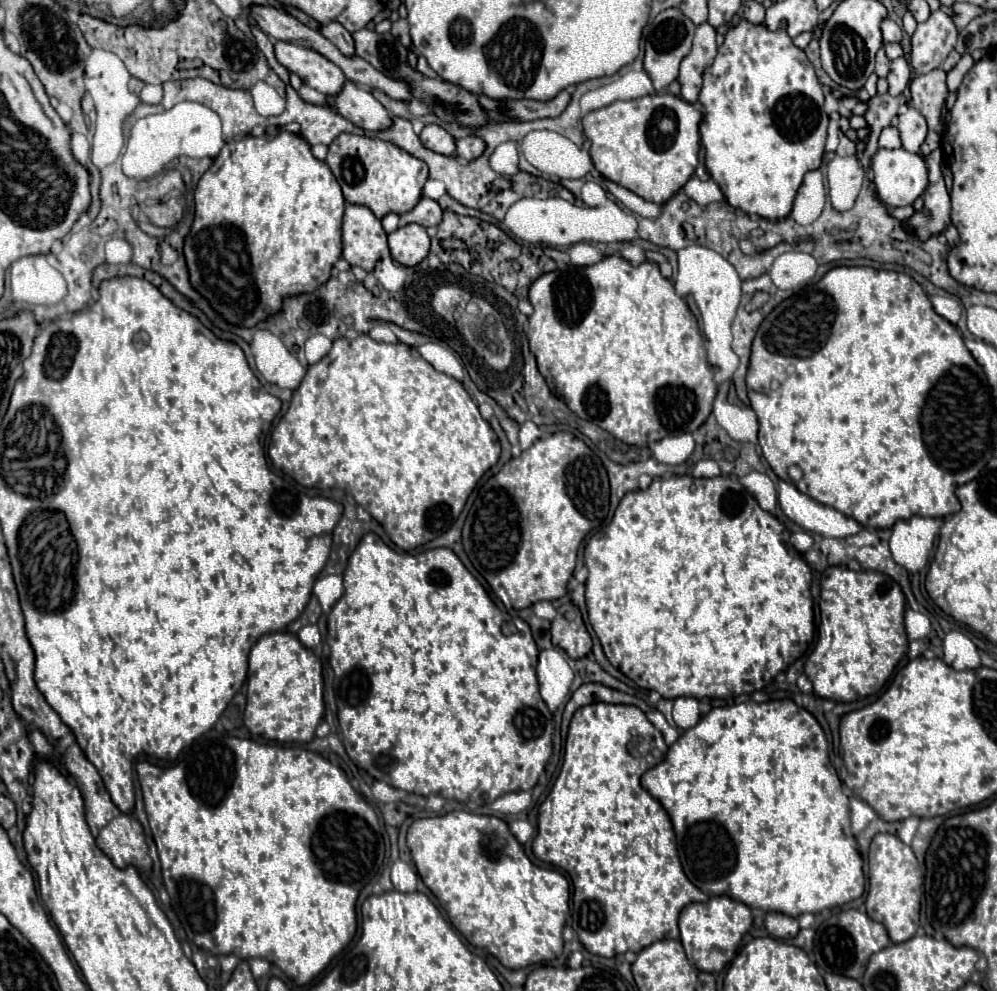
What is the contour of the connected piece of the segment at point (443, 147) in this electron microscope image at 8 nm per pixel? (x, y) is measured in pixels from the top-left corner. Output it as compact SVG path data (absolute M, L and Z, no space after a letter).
M427 124L423 128L423 132L419 134L419 138L425 148L429 148L437 154L445 154L445 156L455 154L455 138L437 124Z

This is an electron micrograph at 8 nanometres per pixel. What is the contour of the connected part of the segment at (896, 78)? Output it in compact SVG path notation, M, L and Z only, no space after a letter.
M897 58L891 62L891 70L887 76L889 82L889 94L891 96L899 96L905 92L905 88L909 86L911 80L911 66L907 64L905 58Z

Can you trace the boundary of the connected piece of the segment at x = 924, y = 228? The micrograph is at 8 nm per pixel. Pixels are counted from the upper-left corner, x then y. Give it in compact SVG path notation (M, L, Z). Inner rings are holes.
M942 151L931 152L925 162L929 168L929 186L923 194L923 210L915 212L907 220L901 220L903 228L907 228L907 232L911 232L913 236L919 236L919 240L929 240L931 236L945 232L945 228L951 224L951 204L941 169Z

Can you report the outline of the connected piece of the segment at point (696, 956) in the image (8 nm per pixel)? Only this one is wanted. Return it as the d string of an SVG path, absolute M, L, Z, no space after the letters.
M713 896L701 904L689 904L683 908L679 916L679 939L685 948L689 962L701 972L721 972L735 956L737 946L743 934L751 928L751 908L729 898L729 896Z

